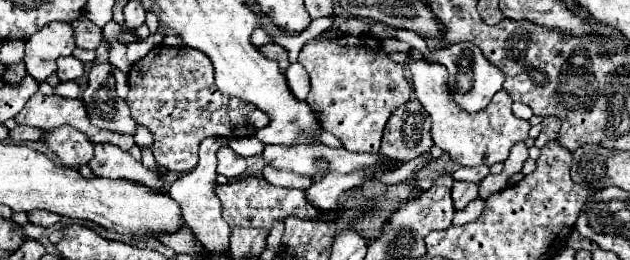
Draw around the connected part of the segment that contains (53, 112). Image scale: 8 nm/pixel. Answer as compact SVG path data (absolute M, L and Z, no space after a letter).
M34 93L30 101L26 101L22 113L18 113L16 121L20 125L30 125L30 127L40 127L44 129L44 123L68 123L82 131L90 141L98 143L114 143L120 149L130 149L134 145L132 135L122 135L122 133L110 133L104 129L98 129L90 125L90 119L86 117L86 107L80 99L66 99L58 95L42 95Z

